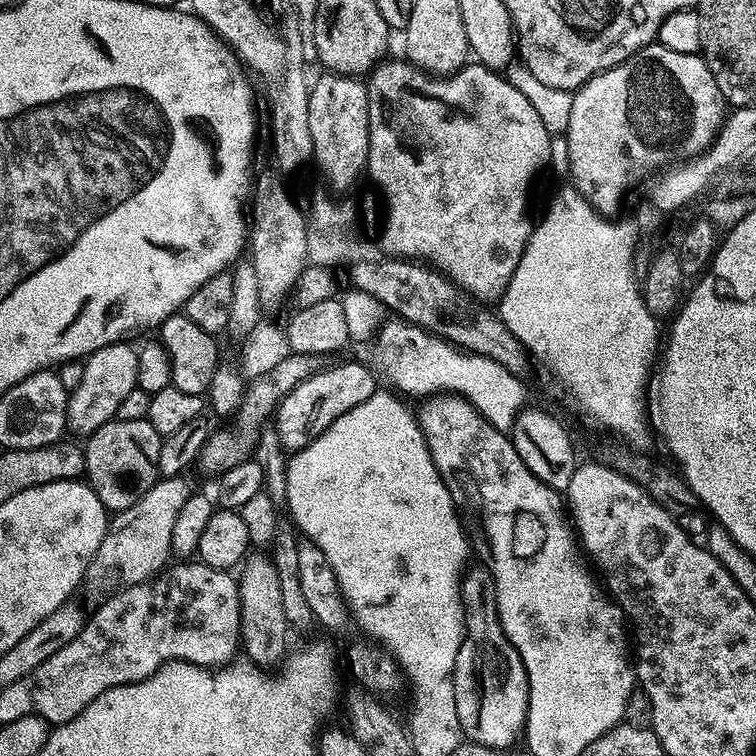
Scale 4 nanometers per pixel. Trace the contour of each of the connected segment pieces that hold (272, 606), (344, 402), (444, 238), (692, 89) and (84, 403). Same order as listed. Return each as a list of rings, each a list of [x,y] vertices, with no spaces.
[[[255,552],[244,558],[237,577],[241,647],[246,650],[245,657],[251,663],[263,668],[275,667],[287,653],[286,638],[290,627],[284,612],[282,592],[279,591],[279,578],[279,569],[276,570],[273,562]]]
[[[340,364],[337,368],[328,366],[323,372],[314,374],[298,385],[275,411],[274,433],[280,441],[281,449],[299,450],[305,448],[314,438],[318,438],[346,410],[366,402],[378,390],[372,372],[364,364]]]
[[[407,59],[390,60],[378,64],[366,80],[370,106],[370,150],[366,172],[369,177],[372,175],[377,190],[384,195],[384,229],[380,228],[378,232],[379,251],[392,258],[423,262],[431,266],[451,280],[461,293],[471,296],[477,302],[499,302],[504,297],[504,291],[508,289],[510,278],[526,250],[528,239],[532,236],[534,216],[532,220],[531,214],[528,213],[528,191],[532,188],[532,179],[553,159],[553,133],[548,132],[541,115],[530,106],[529,99],[516,89],[508,78],[499,71],[487,68],[485,64],[469,62],[451,76],[437,78],[423,72]]]
[[[659,42],[648,44],[644,48],[640,48],[626,62],[622,62],[605,72],[599,72],[597,76],[586,81],[581,88],[576,89],[572,100],[573,106],[570,109],[570,120],[566,131],[568,139],[566,165],[572,171],[571,183],[587,200],[592,201],[592,207],[605,218],[615,217],[614,214],[619,210],[620,203],[624,200],[624,195],[635,184],[642,183],[647,176],[653,175],[652,177],[655,177],[657,174],[663,173],[673,166],[680,166],[689,160],[695,160],[697,156],[703,155],[711,147],[716,136],[719,135],[720,125],[726,119],[724,95],[718,90],[718,82],[714,82],[714,74],[710,74],[703,55],[678,54],[678,50],[666,50],[666,46],[662,46]]]
[[[128,342],[102,346],[84,360],[82,382],[71,389],[68,397],[67,431],[77,432],[81,438],[87,438],[106,422],[116,419],[118,406],[126,399],[126,394],[136,388],[138,378],[138,358],[136,348]]]

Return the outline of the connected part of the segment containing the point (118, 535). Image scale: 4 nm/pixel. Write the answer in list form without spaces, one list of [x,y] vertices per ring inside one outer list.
[[[183,475],[157,479],[156,485],[142,499],[134,502],[134,506],[111,517],[102,546],[98,546],[98,554],[92,560],[90,572],[93,577],[113,572],[121,580],[119,583],[127,586],[143,584],[165,571],[172,556],[174,518],[178,518],[178,510],[182,510],[190,495],[184,479]]]

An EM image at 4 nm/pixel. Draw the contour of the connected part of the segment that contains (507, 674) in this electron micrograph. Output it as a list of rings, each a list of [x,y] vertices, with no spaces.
[[[467,575],[461,585],[461,595],[466,627],[451,678],[454,706],[458,706],[458,728],[463,735],[464,732],[468,735],[465,737],[471,743],[503,750],[524,736],[524,725],[528,722],[528,675],[518,650],[508,641],[500,625],[500,615],[496,612],[496,588],[492,585],[491,575]]]

